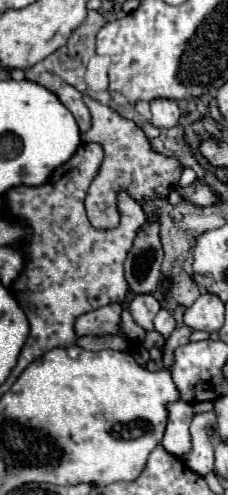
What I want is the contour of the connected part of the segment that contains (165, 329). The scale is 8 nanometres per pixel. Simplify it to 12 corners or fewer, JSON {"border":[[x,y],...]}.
{"border":[[160,309],[154,321],[164,339],[176,329],[174,317],[166,309]]}

